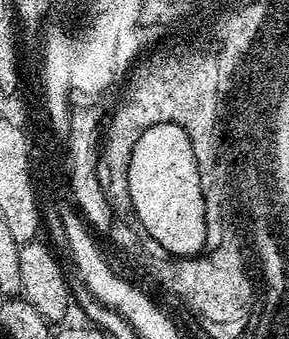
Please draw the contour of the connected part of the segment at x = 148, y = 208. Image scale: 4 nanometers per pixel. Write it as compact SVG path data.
M153 124L140 134L136 146L132 150L132 162L128 166L128 190L132 190L132 206L136 206L136 216L144 226L144 230L159 243L163 251L171 257L192 257L203 251L205 246L205 214L204 214L204 194L200 190L200 170L196 166L196 154L192 154L192 136L185 132L180 126L175 124Z

